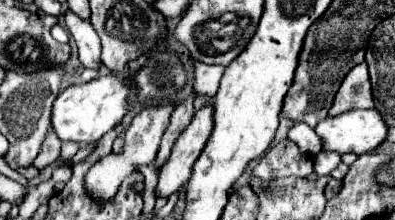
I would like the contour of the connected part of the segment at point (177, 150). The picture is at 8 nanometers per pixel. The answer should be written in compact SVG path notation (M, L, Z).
M204 106L194 114L184 134L180 134L180 138L176 140L176 146L172 148L172 154L168 156L168 162L160 166L156 198L168 198L172 192L180 190L188 182L188 176L192 174L192 164L204 150L204 144L208 142L210 132L214 128L212 114L214 114L214 108Z

